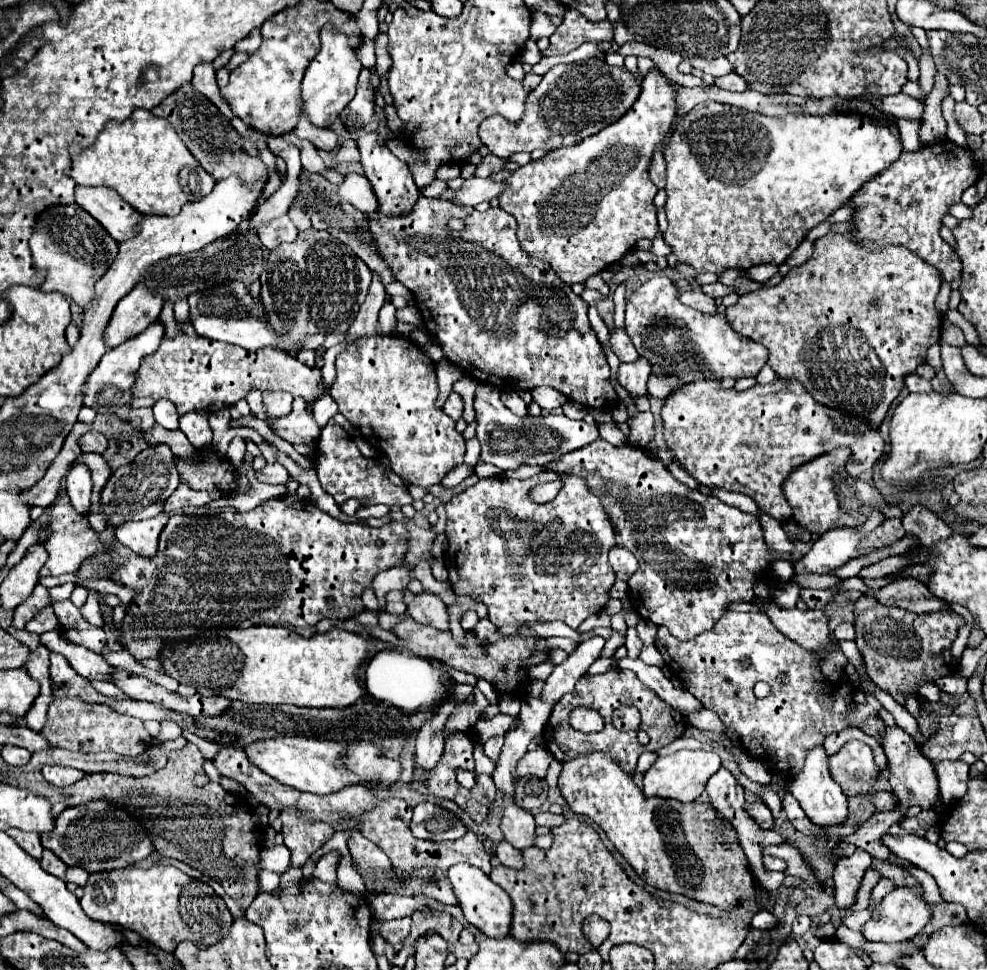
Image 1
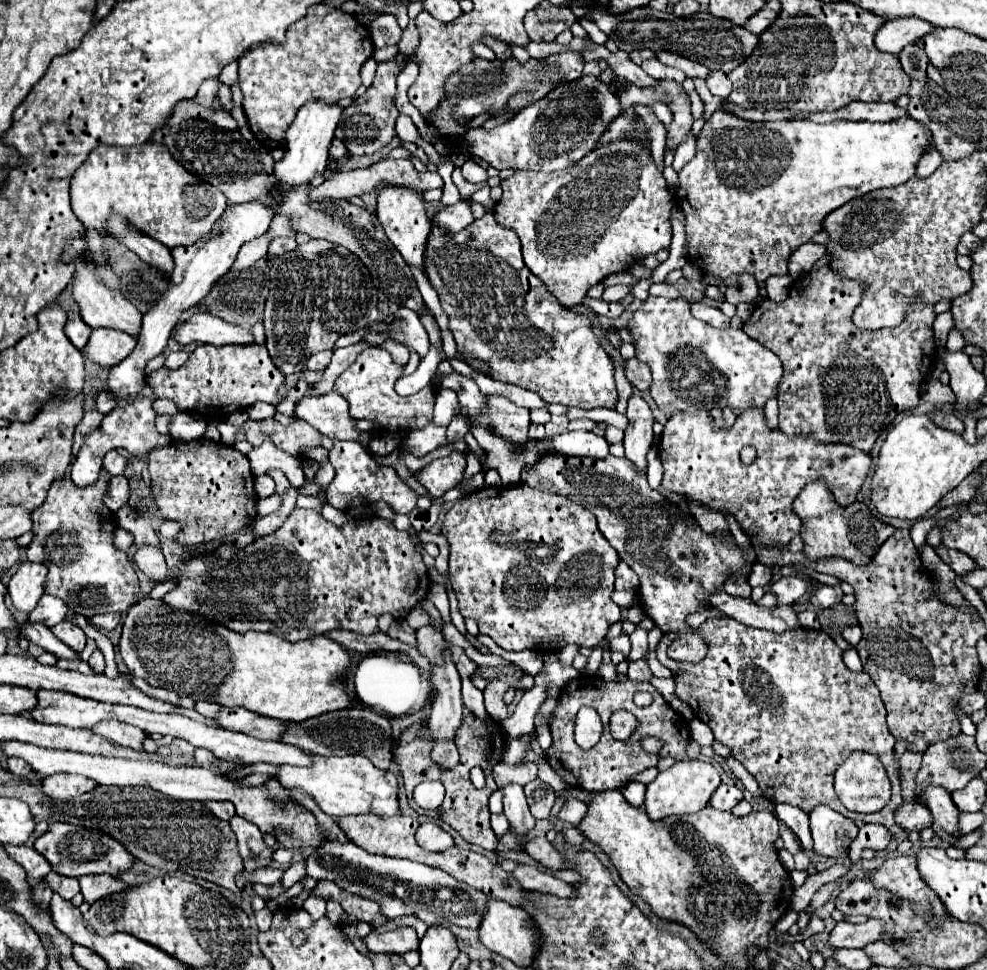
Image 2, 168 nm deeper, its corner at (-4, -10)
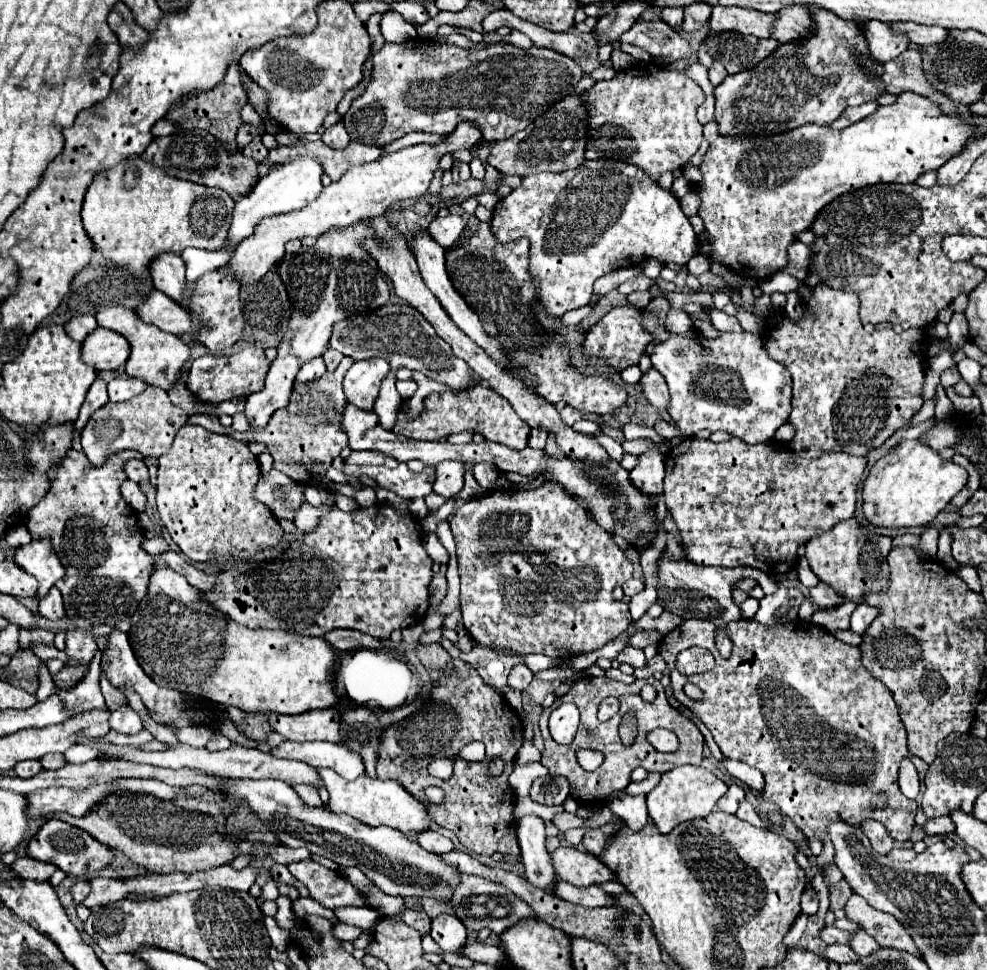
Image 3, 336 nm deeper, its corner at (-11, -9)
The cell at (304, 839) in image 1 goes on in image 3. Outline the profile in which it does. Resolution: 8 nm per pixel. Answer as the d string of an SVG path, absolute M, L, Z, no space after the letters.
M280 896L278 900L276 900L276 904L278 904L278 912L276 912L276 916L274 916L274 920L276 920L276 924L280 926L280 928L284 928L284 930L290 930L292 926L294 926L294 912L290 910L290 900L286 898L286 896Z

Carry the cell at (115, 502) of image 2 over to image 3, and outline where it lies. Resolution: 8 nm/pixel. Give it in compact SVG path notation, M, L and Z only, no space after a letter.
M126 480L122 484L122 498L126 500L128 506L132 506L136 512L144 512L144 506L146 506L146 496L144 492L140 490L140 486L132 480Z

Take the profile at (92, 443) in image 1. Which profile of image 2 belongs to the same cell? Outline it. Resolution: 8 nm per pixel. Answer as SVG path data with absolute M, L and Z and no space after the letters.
M111 449L111 451L103 457L103 469L109 471L111 475L123 475L123 473L125 473L125 465L127 465L127 459L121 457L115 449Z

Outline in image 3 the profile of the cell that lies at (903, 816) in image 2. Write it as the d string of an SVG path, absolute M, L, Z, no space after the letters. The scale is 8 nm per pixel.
M940 816L940 818L936 818L936 820L928 820L928 822L924 824L924 830L926 830L926 834L948 836L948 834L954 834L956 824L952 822L950 816Z

